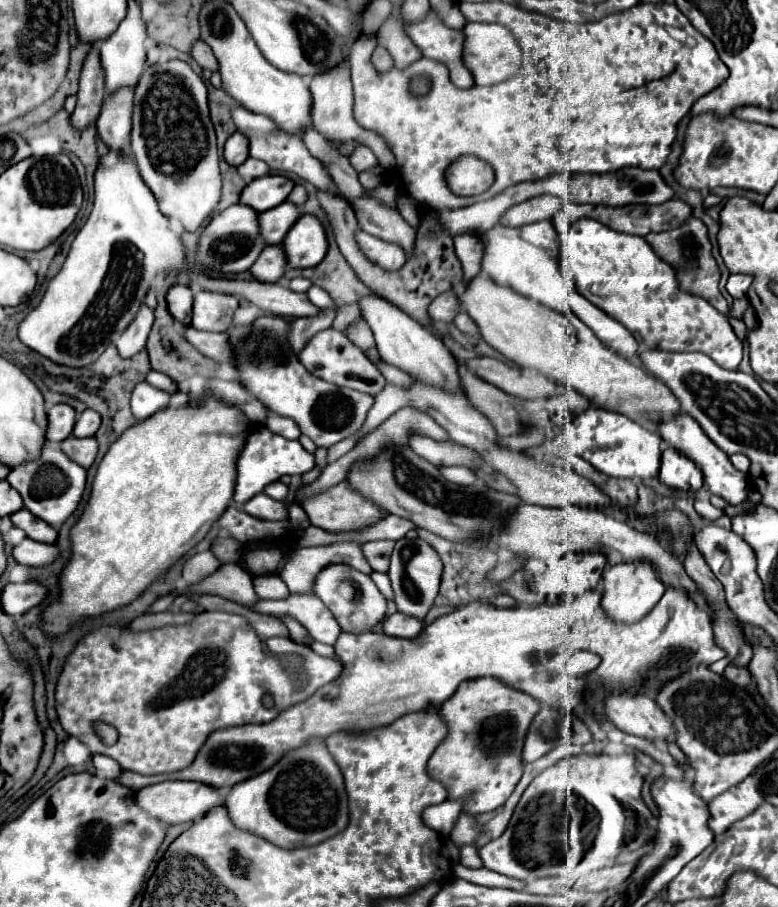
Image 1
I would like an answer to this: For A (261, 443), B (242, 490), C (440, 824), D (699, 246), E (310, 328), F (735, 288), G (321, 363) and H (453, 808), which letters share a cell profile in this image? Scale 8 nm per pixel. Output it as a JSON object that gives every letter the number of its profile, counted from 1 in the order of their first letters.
{"A":1,"B":1,"C":2,"D":3,"E":4,"F":5,"G":6,"H":2}

